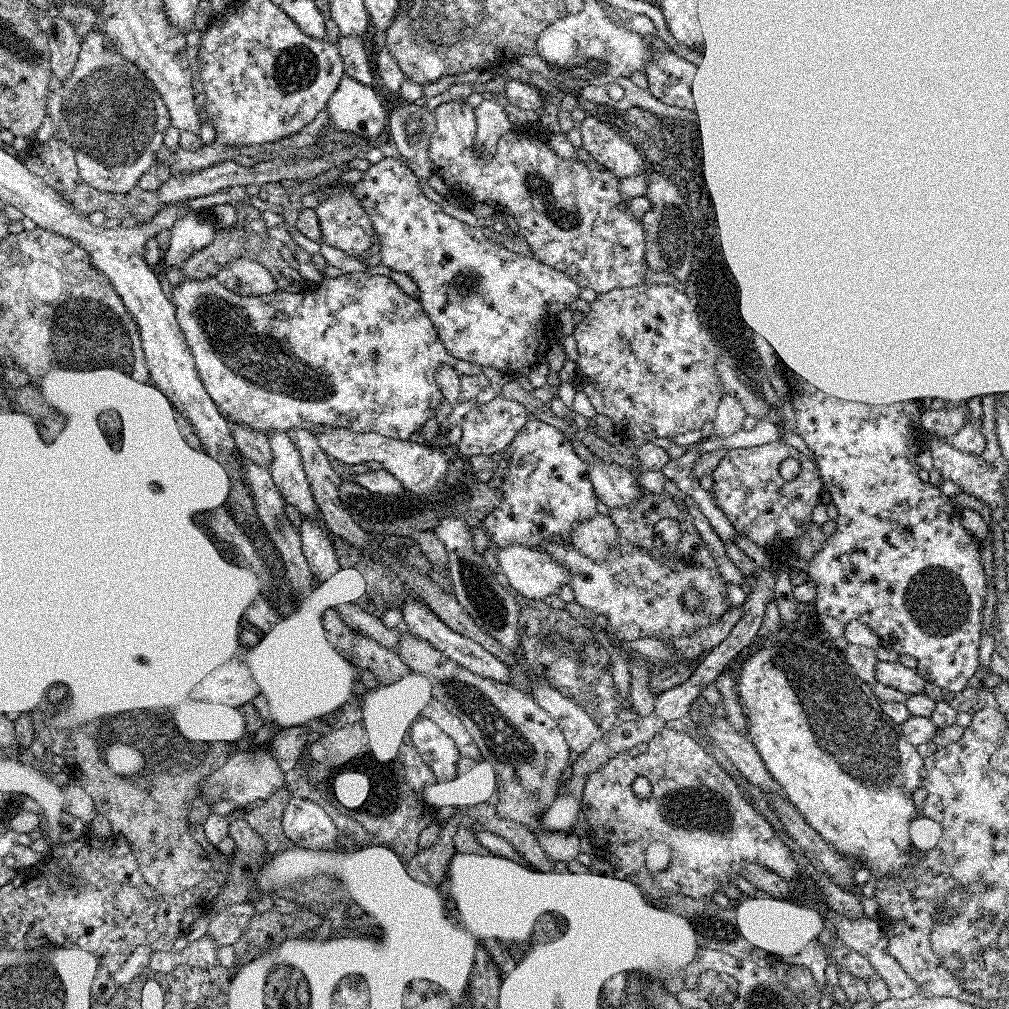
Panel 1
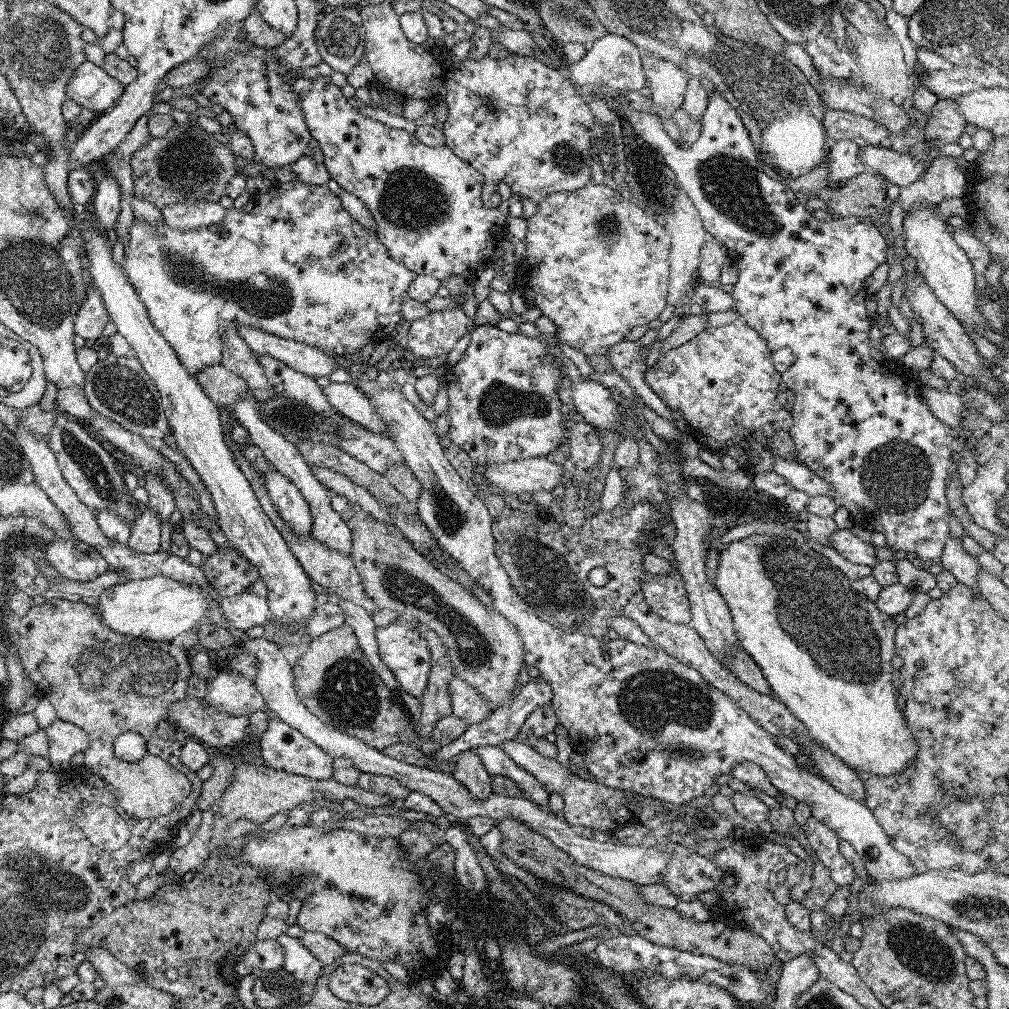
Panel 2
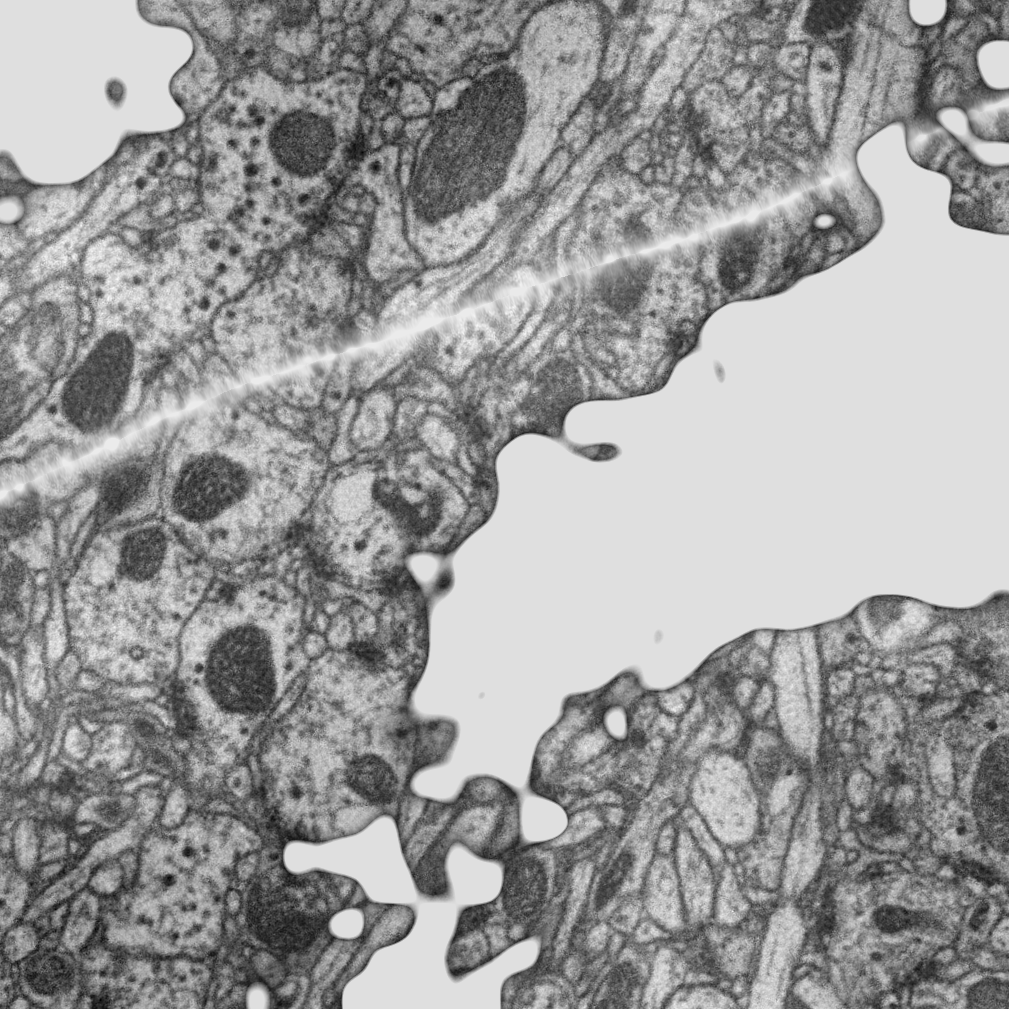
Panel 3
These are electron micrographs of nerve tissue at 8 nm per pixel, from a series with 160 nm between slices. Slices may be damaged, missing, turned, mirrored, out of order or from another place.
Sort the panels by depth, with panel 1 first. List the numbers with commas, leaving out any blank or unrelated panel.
1, 2, 3

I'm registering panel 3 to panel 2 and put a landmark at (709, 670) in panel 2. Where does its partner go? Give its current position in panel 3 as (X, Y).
(553, 248)

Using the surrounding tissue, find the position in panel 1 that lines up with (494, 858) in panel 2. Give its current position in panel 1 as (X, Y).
(515, 956)

